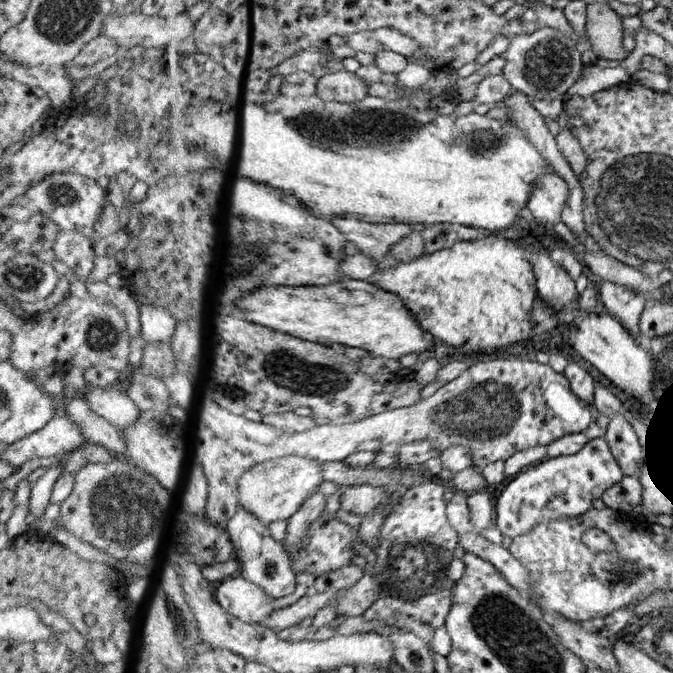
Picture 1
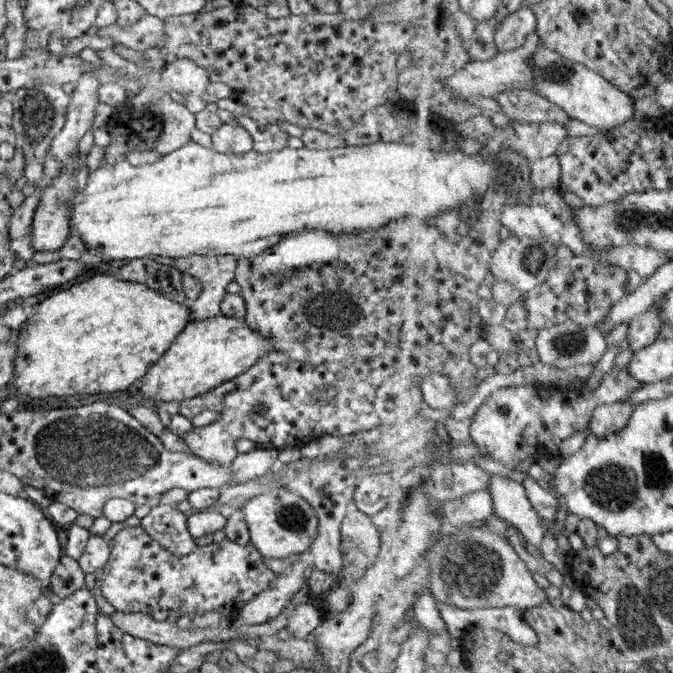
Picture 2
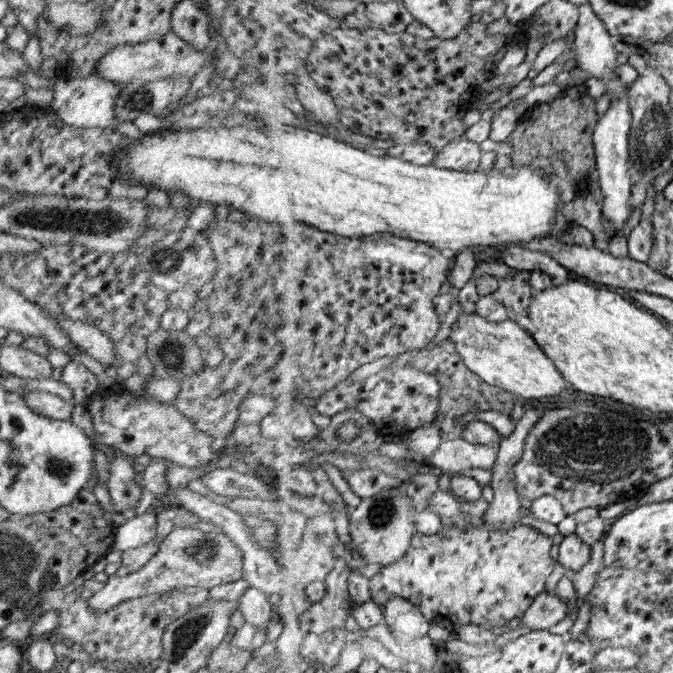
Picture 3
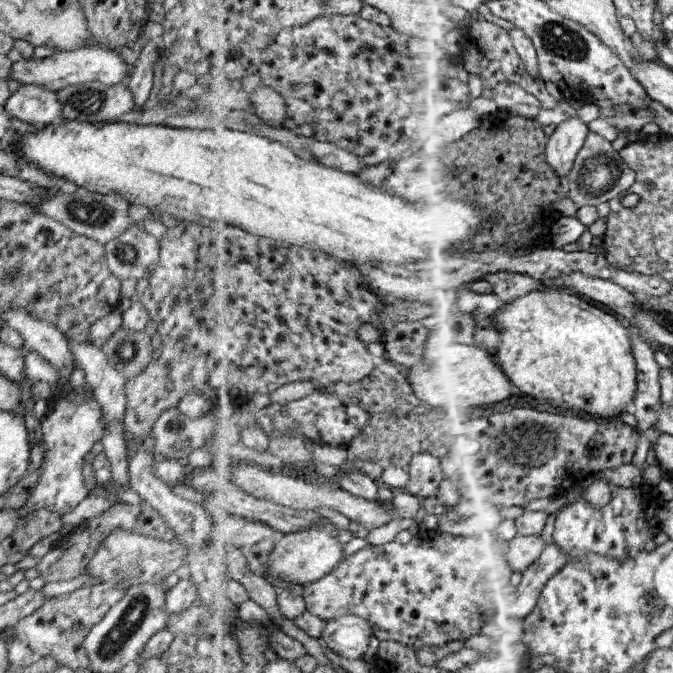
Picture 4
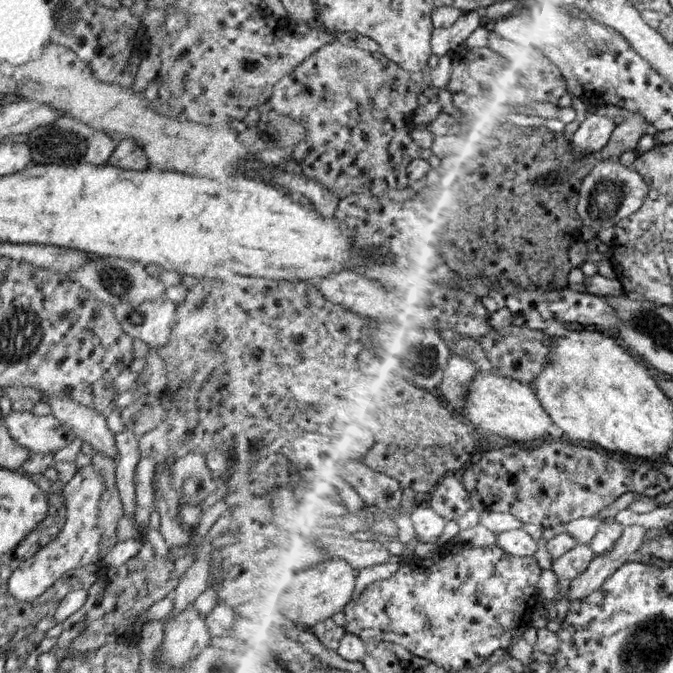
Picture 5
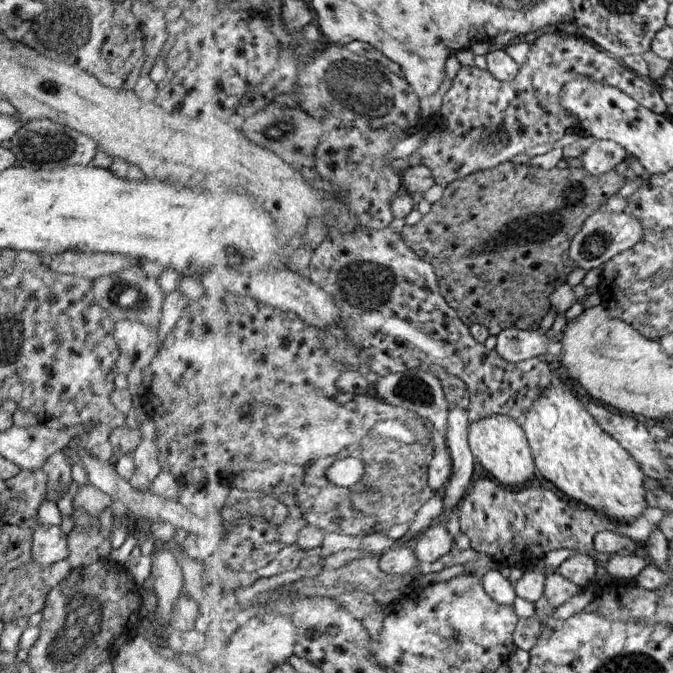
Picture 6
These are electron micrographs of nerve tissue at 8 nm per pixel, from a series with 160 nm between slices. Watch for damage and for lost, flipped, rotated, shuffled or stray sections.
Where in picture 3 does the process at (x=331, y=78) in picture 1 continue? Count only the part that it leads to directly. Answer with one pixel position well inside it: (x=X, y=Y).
(x=462, y=155)

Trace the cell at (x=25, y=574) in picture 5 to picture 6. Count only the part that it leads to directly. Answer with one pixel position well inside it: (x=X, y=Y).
(x=49, y=545)

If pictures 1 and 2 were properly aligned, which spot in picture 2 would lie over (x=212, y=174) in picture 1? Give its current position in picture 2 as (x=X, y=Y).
(x=385, y=219)

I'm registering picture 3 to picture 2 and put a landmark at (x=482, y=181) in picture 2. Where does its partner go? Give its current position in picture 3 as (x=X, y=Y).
(x=216, y=165)

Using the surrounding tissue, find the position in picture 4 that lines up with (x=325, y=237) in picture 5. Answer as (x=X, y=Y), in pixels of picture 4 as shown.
(x=316, y=204)

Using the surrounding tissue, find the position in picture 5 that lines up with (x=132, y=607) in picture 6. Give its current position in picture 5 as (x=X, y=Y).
(x=155, y=602)

